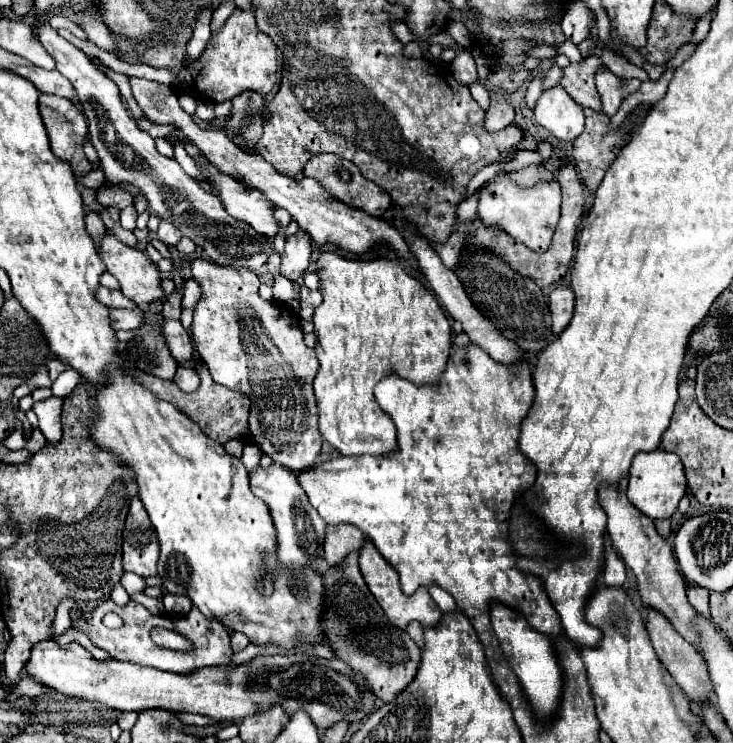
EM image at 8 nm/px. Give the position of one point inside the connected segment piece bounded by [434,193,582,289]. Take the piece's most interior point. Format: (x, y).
(549, 268)

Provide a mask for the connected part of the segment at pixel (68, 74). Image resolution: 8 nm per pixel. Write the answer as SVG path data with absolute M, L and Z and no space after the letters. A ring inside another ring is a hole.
M40 19L40 43L54 57L56 69L74 85L78 101L88 119L90 141L102 161L102 171L108 183L130 183L134 185L148 201L148 207L174 227L178 227L182 237L192 239L198 247L204 249L210 261L234 269L258 271L268 257L274 253L274 245L266 241L264 235L254 233L250 225L230 217L218 195L206 191L198 181L188 177L176 159L168 159L158 153L156 141L130 117L126 105L122 103L120 91L114 81L102 75L96 65L86 57L78 47L68 43L48 25L46 19Z

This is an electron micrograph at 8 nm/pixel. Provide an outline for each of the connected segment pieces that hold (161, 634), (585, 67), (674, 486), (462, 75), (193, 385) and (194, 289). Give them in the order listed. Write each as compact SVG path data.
M154 629L152 639L156 645L166 647L166 649L174 649L174 651L188 651L192 647L192 643L186 637L172 633L172 631L166 631L166 629Z
M586 57L582 59L582 63L570 63L568 67L562 69L562 79L560 85L566 89L566 93L582 107L588 109L602 109L598 91L594 87L594 73L600 67L600 59L598 57Z
M656 449L650 453L638 453L630 467L630 483L626 491L630 503L650 519L670 519L678 509L680 499L686 495L684 465L676 453Z
M460 51L456 55L456 59L450 63L450 69L454 73L454 79L460 85L470 87L472 83L478 81L478 73L476 73L476 65L474 65L474 57L468 51Z
M180 365L178 371L176 371L176 377L174 377L174 383L176 383L184 393L192 393L192 391L198 389L200 377L198 377L198 373L196 373L192 367Z
M190 279L184 283L184 293L182 293L182 309L188 309L188 307L194 307L198 303L198 297L200 297L200 285Z

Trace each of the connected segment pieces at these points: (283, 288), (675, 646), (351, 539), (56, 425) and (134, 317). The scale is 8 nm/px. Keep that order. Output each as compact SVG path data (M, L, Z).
M276 275L276 277L274 277L272 289L274 289L274 299L276 299L276 301L282 301L282 303L300 301L300 293L294 291L292 281L288 281L288 279L282 277L282 275Z
M646 609L646 629L648 629L648 635L650 635L650 641L654 645L654 651L656 655L660 657L660 661L664 663L664 667L668 669L668 673L674 677L674 681L682 687L682 691L688 695L690 701L712 701L712 681L710 681L710 675L708 675L708 669L706 669L706 661L704 657L692 649L692 645L688 641L684 641L678 631L674 631L674 627L670 625L670 621L654 611L654 609Z
M328 525L326 539L324 539L324 551L326 561L330 565L340 565L348 553L360 551L362 543L366 541L364 533L354 525Z
M50 397L46 401L34 403L34 413L38 415L38 429L50 443L56 443L62 437L62 429L60 429L62 401L64 401L62 397Z
M110 309L110 323L114 325L114 331L138 329L142 321L144 315L140 309Z

